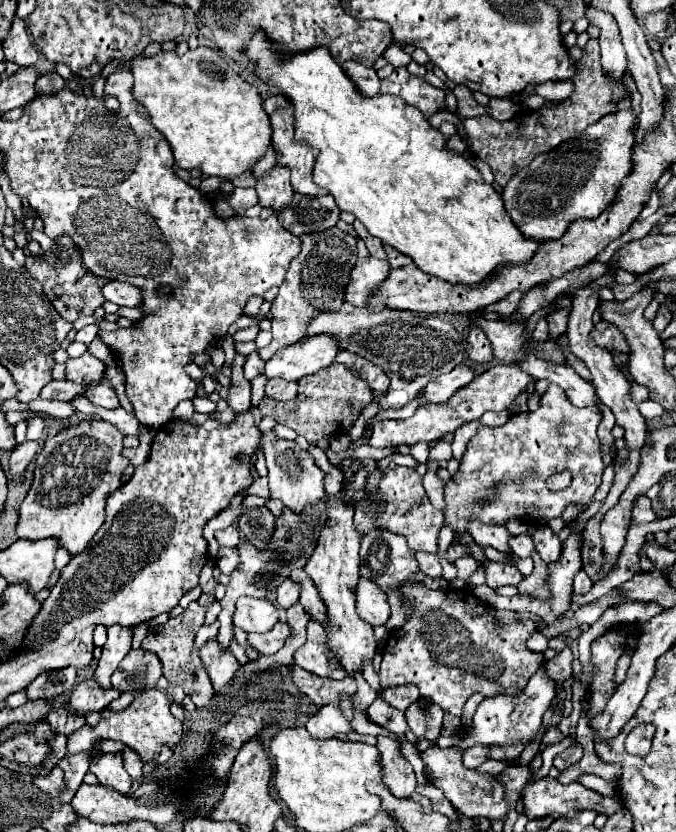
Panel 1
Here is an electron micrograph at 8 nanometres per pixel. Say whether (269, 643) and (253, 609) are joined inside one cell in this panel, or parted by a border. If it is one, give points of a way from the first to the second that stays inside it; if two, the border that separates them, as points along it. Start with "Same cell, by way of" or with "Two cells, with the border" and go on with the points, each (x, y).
Two cells, with the border (247, 633), (270, 632), (280, 622)

